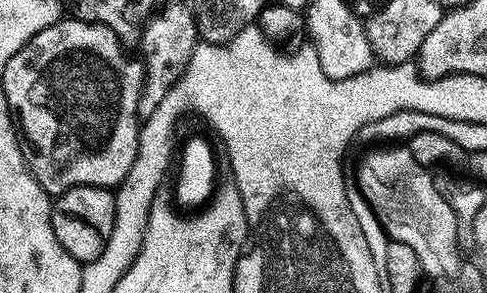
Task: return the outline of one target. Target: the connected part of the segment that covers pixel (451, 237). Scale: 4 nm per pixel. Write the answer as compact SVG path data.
M378 146L367 152L370 153L358 164L356 183L387 237L404 242L404 246L412 246L427 277L456 275L464 263L464 257L458 253L460 221L449 199L430 177L431 169L416 162L406 146Z

